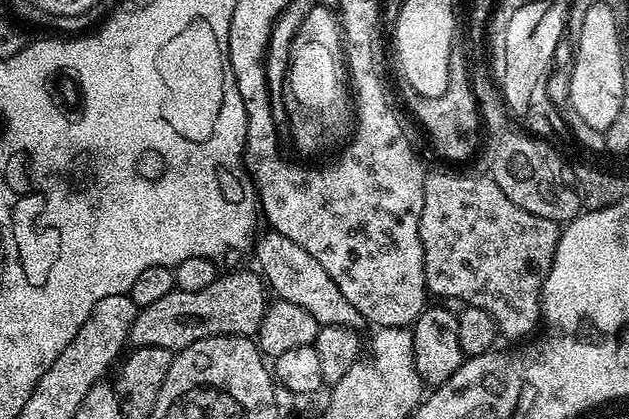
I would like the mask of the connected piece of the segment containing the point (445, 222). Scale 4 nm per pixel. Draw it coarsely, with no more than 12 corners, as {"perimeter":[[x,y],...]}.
{"perimeter":[[428,170],[428,292],[503,339],[541,323],[560,224]]}

